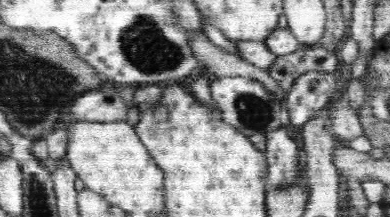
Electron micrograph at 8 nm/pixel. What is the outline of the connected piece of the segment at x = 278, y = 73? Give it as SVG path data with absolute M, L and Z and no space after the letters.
M318 43L315 46L301 46L296 52L277 56L276 62L267 70L270 76L280 85L281 90L292 88L294 80L306 72L319 70L334 74L340 68L335 50L326 50Z

